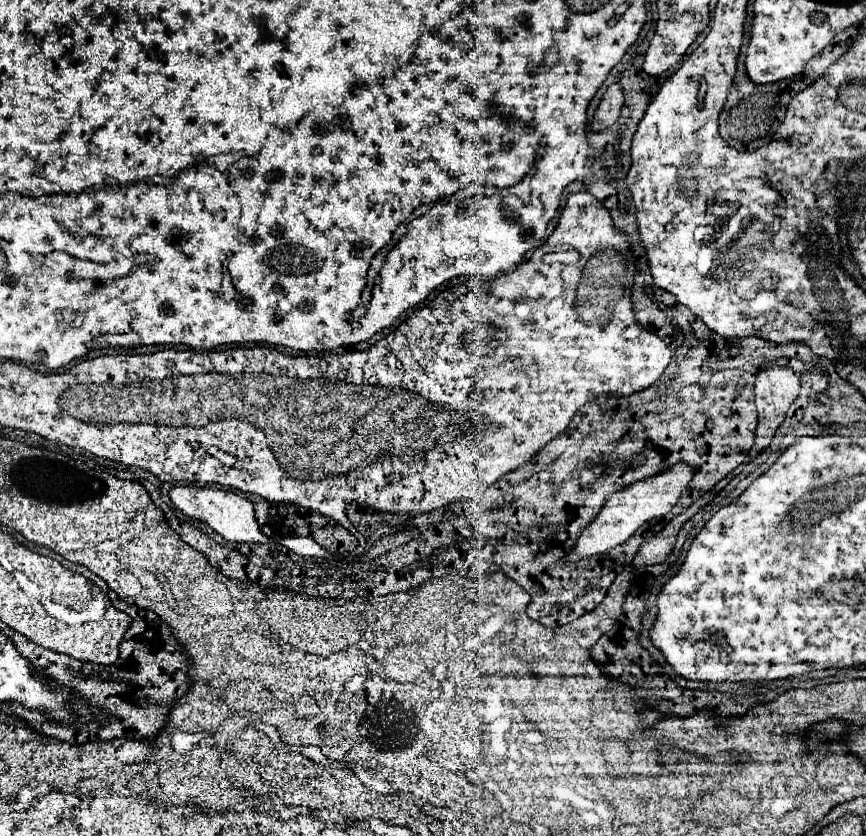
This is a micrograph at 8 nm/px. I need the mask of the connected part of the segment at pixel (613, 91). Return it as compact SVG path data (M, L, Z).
M612 84L606 90L606 94L604 94L604 98L602 98L602 102L600 102L598 110L596 110L596 116L592 120L592 130L594 132L602 132L602 130L610 128L618 120L622 106L624 106L622 86L620 84Z

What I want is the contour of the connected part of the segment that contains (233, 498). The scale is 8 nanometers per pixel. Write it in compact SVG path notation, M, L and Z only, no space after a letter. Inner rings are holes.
M178 486L178 488L170 488L168 496L182 514L208 524L216 534L220 534L228 542L248 542L248 544L254 544L254 542L266 544L268 542L268 536L262 534L262 530L258 528L252 502L242 494L236 494L230 490L220 490L220 488L208 488L208 486L206 488Z

